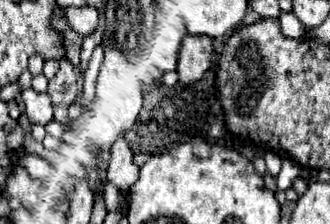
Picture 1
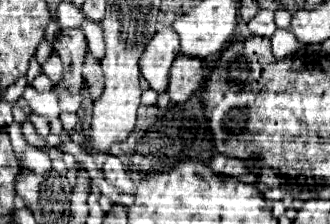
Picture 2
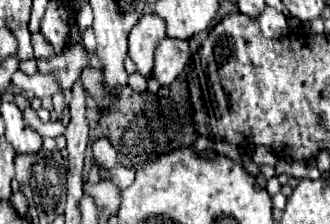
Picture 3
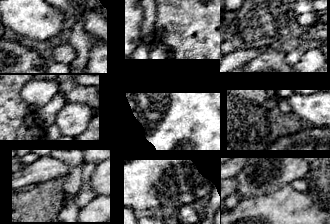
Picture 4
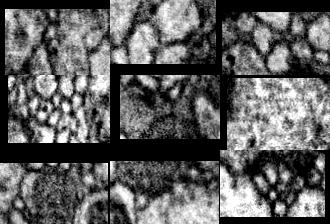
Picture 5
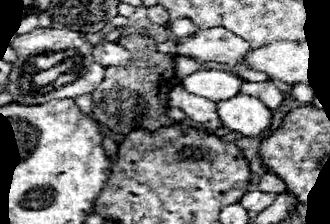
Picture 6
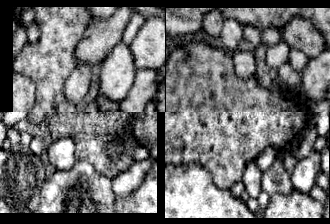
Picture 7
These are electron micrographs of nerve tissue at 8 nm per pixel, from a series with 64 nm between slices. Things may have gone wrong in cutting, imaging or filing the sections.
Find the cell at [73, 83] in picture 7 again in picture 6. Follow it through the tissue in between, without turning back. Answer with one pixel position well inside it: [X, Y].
[183, 29]

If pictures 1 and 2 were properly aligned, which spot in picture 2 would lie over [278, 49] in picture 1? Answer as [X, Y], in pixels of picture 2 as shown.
[274, 65]

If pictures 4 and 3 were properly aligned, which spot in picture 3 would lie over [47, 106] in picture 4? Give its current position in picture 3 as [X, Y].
[286, 24]

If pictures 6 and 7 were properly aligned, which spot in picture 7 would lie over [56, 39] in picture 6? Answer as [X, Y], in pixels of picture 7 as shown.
[50, 206]

